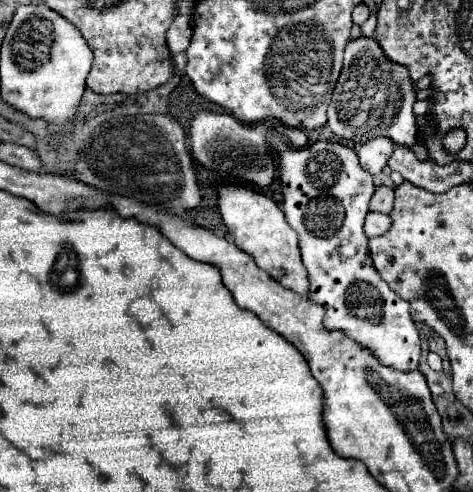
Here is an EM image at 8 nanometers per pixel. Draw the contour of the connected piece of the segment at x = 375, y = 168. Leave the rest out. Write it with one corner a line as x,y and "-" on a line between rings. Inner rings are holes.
373,138
373,140
369,140
369,142
365,142
361,146
361,150
357,152
357,156
359,156
359,162
363,164
363,168
367,168
371,174
377,174
387,164
393,148
395,148
393,140

